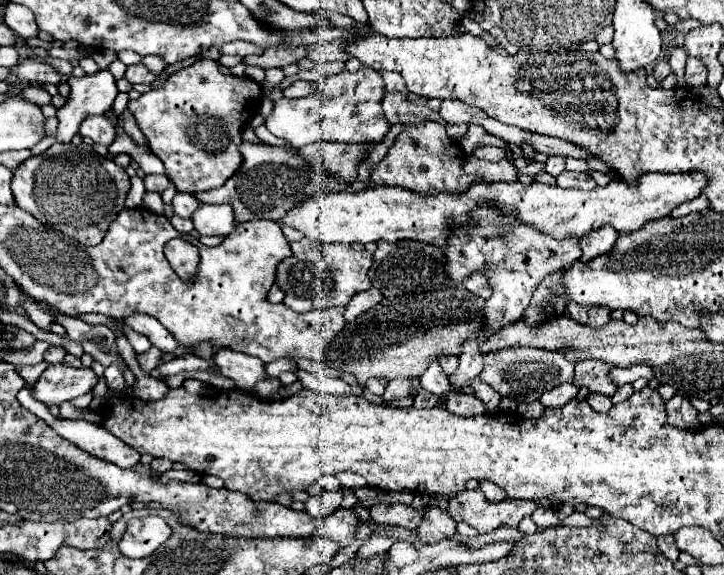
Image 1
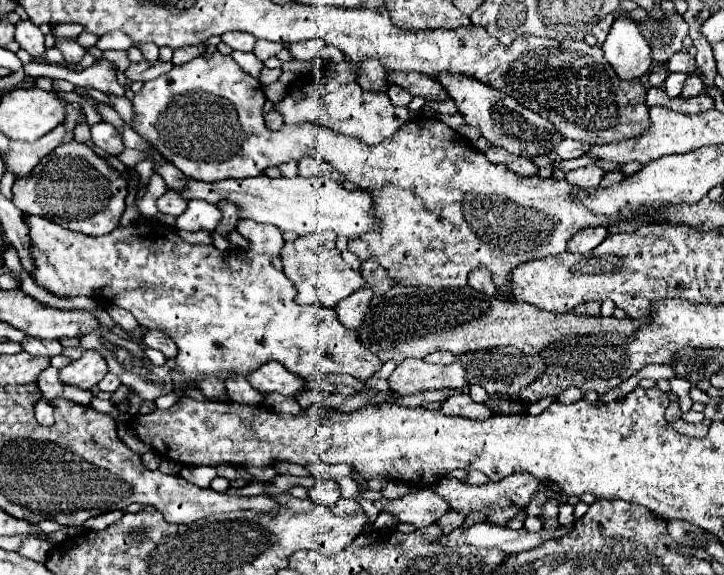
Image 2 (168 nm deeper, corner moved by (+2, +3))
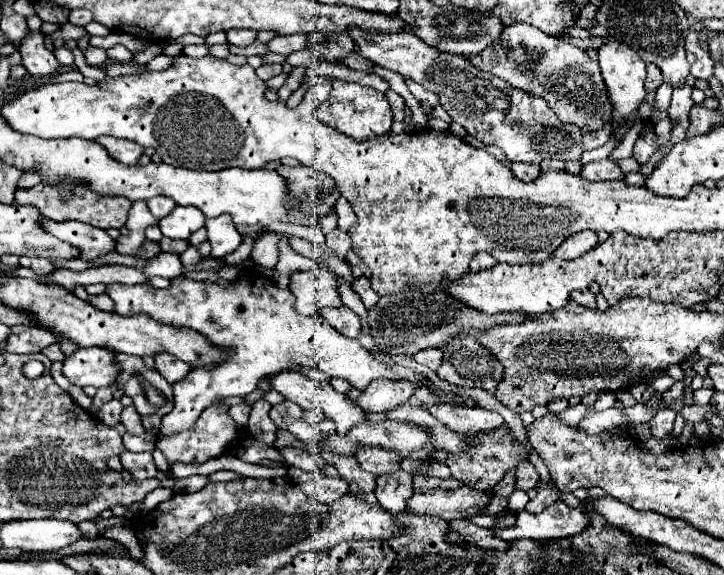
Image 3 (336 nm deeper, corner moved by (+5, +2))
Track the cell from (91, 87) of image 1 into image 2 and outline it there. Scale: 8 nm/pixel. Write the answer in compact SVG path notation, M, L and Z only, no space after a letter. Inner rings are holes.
M59 126L51 130L47 136L41 136L41 140L31 142L21 142L21 140L11 140L9 142L9 154L3 160L5 170L9 170L15 178L27 178L31 176L33 168L39 164L43 156L47 156L51 150L55 150L65 136L65 126Z

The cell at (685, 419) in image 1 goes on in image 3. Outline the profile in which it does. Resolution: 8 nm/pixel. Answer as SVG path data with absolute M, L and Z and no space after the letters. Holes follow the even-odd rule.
M662 409L654 415L654 419L650 421L650 427L652 427L652 435L654 437L666 437L670 431L672 431L672 425L674 425L674 419L676 419L676 411L672 409Z

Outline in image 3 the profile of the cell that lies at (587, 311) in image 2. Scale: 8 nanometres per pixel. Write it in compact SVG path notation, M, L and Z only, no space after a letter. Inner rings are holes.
M590 289L584 291L574 291L572 293L572 301L576 301L578 305L584 305L586 309L596 309L596 297Z

